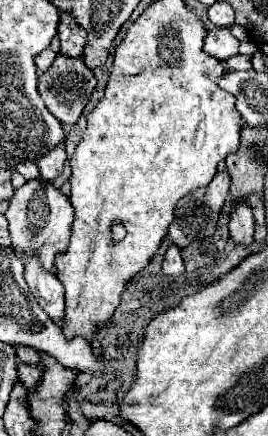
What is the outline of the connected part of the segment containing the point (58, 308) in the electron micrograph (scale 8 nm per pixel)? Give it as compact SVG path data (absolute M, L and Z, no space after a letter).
M26 256L24 264L24 278L38 304L44 308L44 312L48 312L48 316L52 316L52 320L60 322L64 318L64 286L56 278L56 274L42 268L38 256Z

